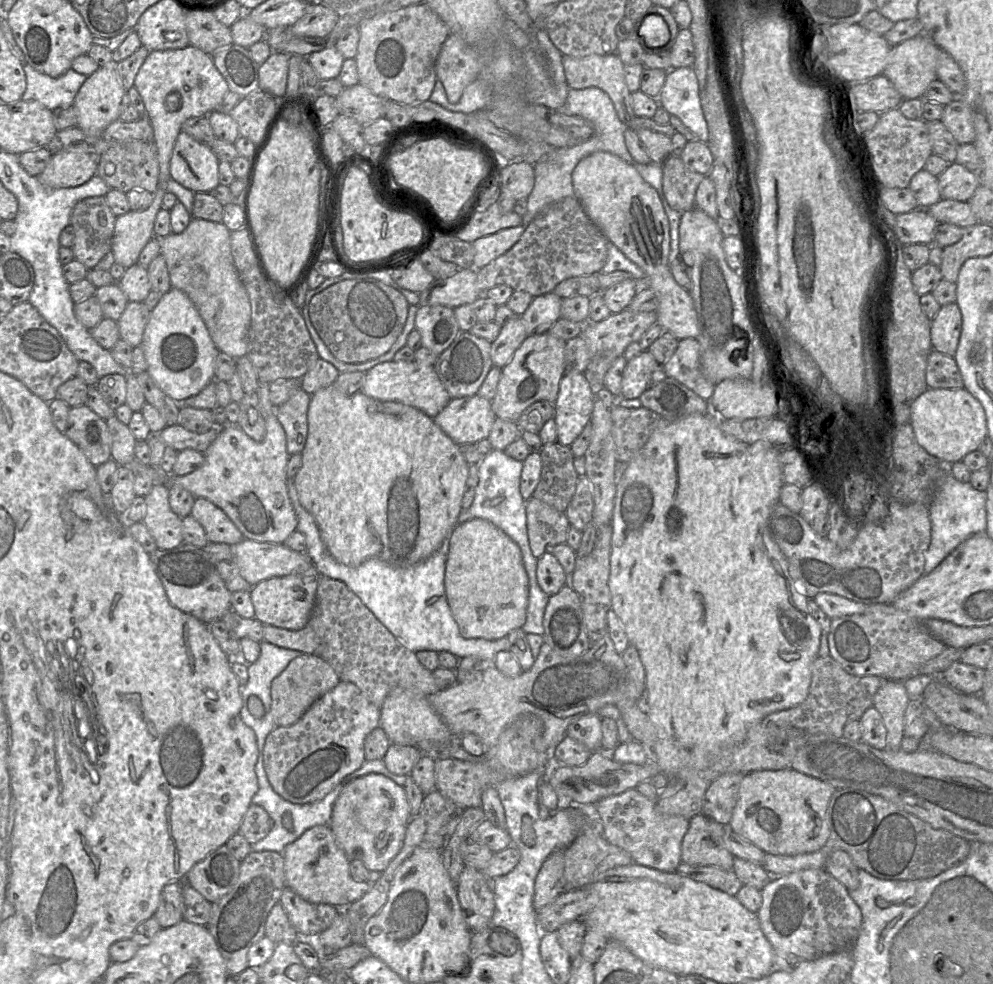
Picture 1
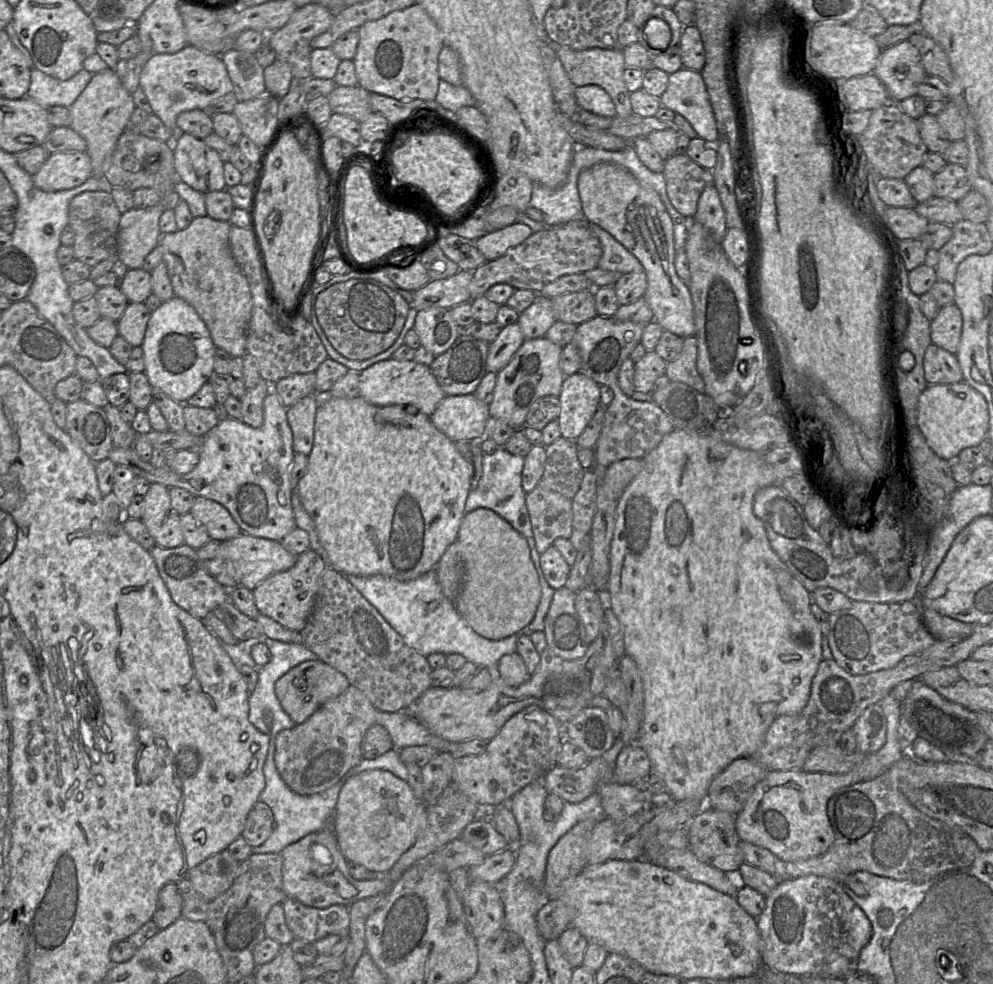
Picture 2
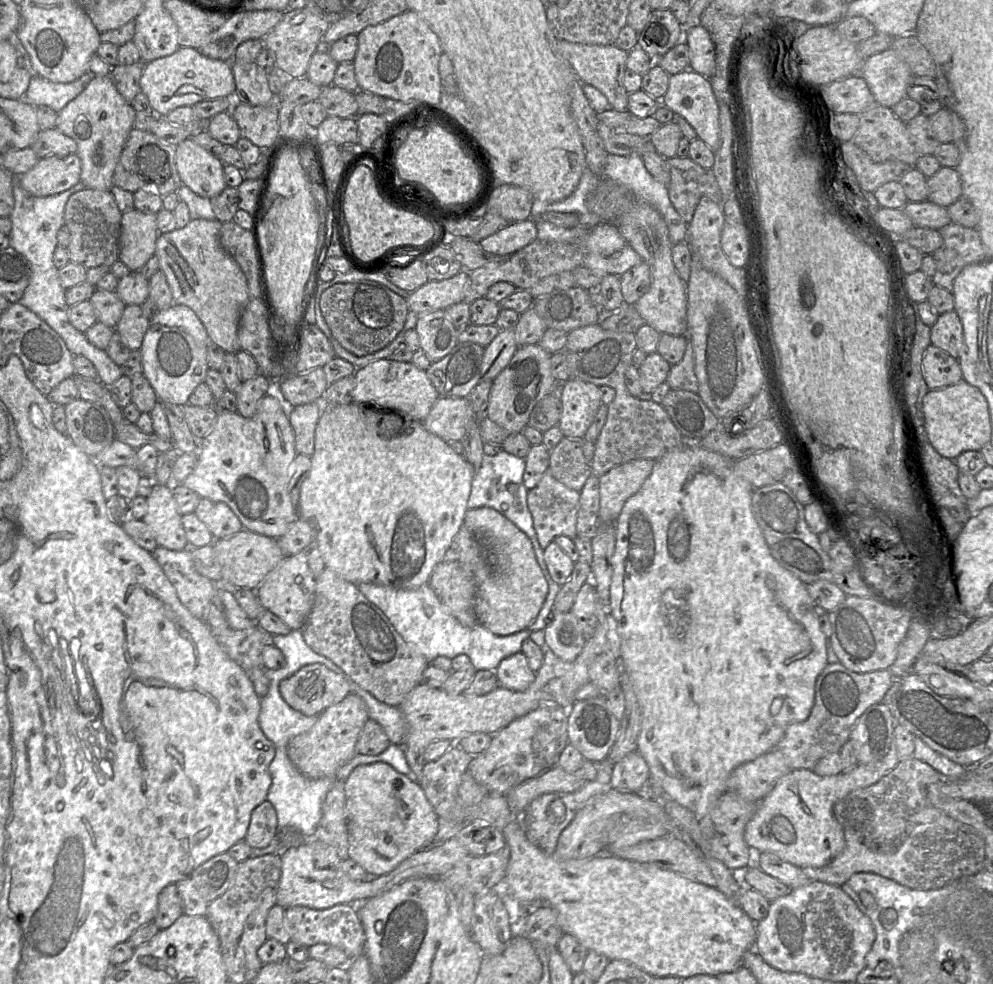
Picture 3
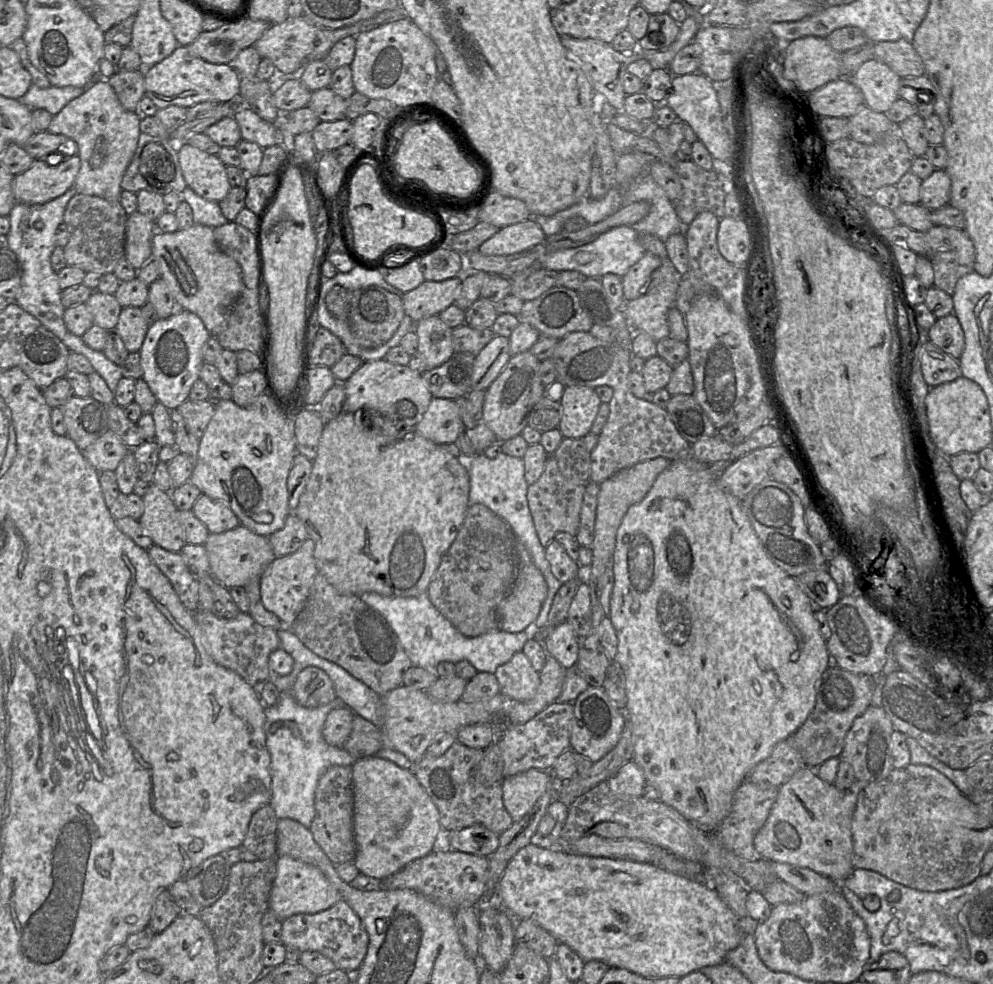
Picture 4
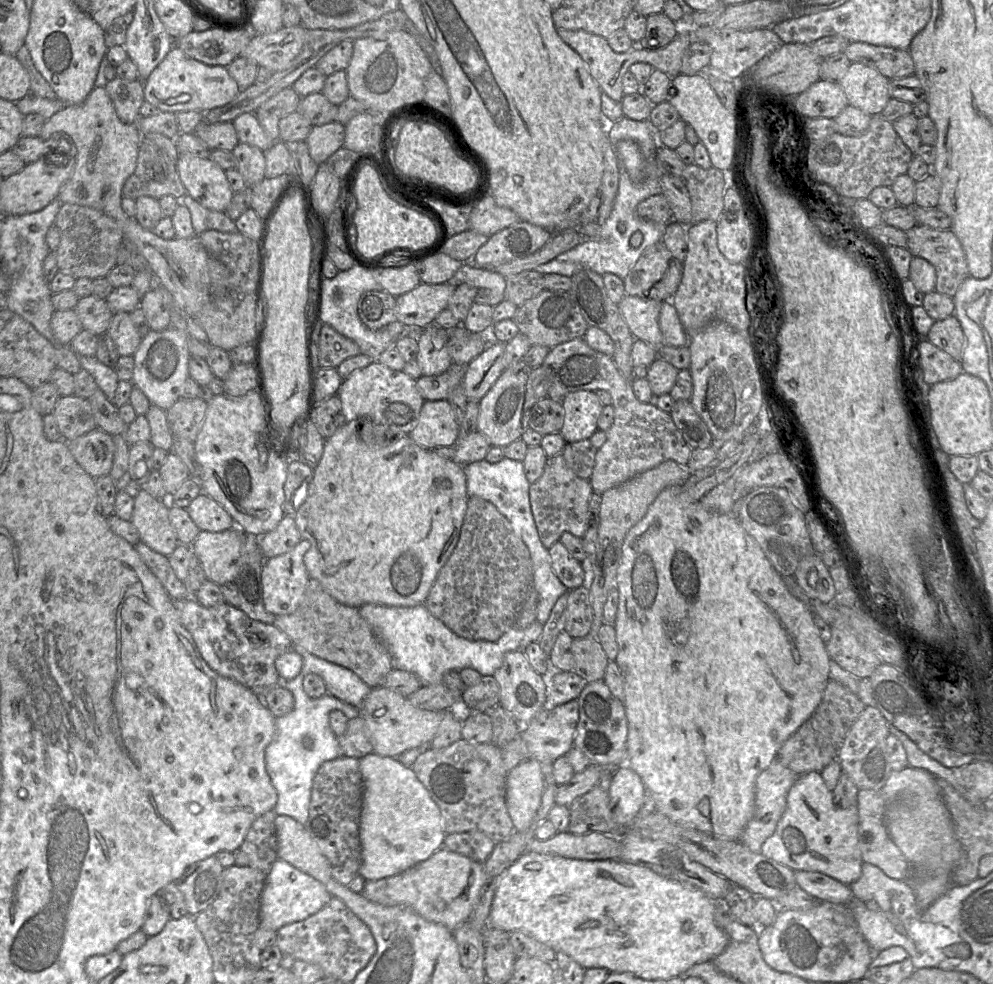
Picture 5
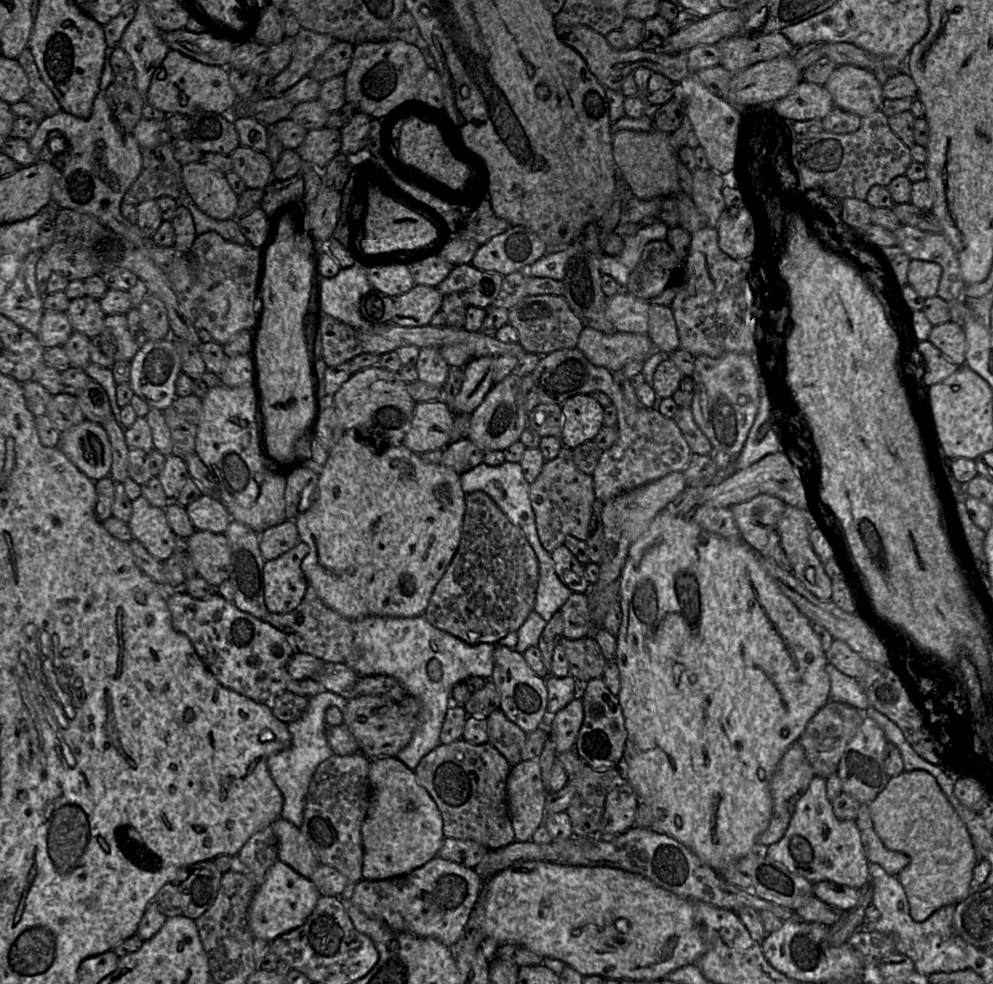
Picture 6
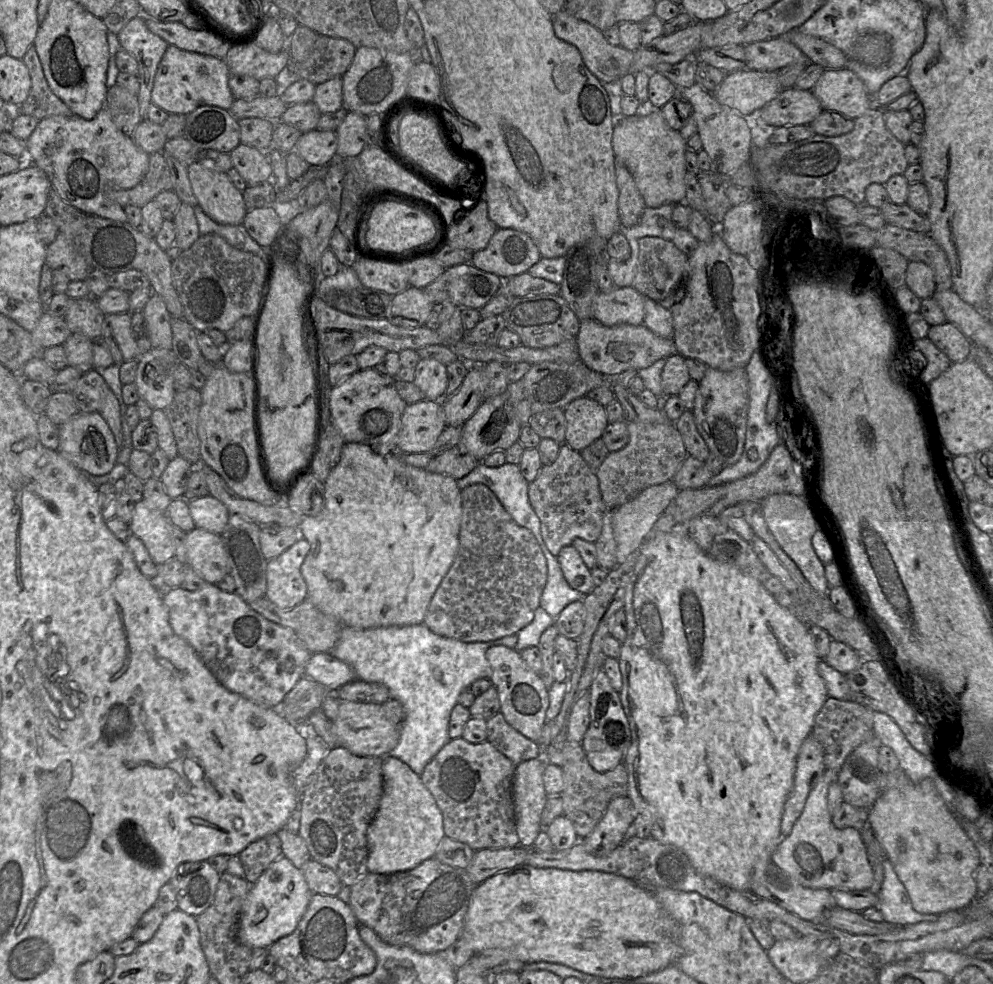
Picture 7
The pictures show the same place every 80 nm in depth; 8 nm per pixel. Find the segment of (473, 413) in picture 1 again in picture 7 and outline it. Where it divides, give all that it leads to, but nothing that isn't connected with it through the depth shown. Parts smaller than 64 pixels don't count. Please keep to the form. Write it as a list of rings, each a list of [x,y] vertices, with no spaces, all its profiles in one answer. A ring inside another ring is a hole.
[[[423,399],[407,404],[398,435],[398,453],[431,452],[447,426],[441,401]]]

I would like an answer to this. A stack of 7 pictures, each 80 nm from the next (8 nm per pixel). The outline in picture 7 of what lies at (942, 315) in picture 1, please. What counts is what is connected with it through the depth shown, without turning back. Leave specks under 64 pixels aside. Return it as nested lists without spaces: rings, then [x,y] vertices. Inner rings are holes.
[[[948,321],[931,326],[927,338],[946,354],[952,363],[964,361],[971,356],[971,341]]]

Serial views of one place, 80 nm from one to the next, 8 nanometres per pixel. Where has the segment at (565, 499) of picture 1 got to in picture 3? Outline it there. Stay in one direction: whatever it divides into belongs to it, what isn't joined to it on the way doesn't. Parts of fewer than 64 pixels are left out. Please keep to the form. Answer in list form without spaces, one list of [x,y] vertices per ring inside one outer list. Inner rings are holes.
[[[563,437],[549,452],[548,471],[566,487],[580,492],[592,474],[591,463],[584,457],[583,439]]]

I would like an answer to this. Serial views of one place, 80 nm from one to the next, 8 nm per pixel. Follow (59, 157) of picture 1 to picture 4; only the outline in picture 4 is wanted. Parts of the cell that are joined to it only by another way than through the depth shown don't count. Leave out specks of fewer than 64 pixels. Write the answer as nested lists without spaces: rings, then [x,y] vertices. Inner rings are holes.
[[[71,156],[56,165],[50,165],[45,159],[35,160],[28,170],[14,176],[12,189],[16,203],[44,204],[74,185],[80,170],[79,157]]]

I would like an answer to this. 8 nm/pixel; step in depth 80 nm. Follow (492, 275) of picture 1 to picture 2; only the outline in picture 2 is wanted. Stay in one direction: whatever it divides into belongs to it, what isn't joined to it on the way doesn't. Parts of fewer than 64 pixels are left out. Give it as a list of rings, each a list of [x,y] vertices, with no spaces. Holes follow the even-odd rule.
[[[583,218],[542,230],[530,235],[521,244],[508,249],[497,259],[488,261],[473,271],[470,283],[472,299],[482,296],[495,284],[505,283],[517,289],[539,293],[543,287],[564,275],[585,273],[597,268],[602,255],[599,240],[591,233]]]

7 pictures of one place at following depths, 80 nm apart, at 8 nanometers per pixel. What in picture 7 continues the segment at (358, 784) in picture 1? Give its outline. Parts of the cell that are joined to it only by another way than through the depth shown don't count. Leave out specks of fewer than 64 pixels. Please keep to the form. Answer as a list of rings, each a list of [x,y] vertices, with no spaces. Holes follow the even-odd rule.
[[[383,757],[382,778],[382,794],[366,832],[367,869],[376,874],[408,871],[435,856],[445,836],[442,813],[420,776],[398,758]]]

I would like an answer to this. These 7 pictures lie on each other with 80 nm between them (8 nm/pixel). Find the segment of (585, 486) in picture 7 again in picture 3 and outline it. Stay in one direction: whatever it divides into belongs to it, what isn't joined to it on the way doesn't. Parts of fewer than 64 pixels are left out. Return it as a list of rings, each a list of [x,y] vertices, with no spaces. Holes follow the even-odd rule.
[[[546,471],[539,483],[527,494],[527,506],[532,515],[533,526],[541,548],[545,549],[557,536],[577,537],[576,522],[580,506],[580,492],[557,481]]]

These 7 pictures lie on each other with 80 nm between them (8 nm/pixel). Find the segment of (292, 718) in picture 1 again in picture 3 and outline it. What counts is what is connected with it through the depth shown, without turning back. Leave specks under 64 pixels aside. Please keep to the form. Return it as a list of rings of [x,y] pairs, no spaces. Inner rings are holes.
[[[321,663],[308,664],[279,683],[283,700],[295,711],[318,716],[350,693],[350,678]]]

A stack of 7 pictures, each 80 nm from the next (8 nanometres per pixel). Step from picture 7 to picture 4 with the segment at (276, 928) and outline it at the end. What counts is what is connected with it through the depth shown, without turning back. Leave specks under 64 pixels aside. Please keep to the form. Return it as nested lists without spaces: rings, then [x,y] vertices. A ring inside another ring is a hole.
[[[276,856],[277,873],[269,899],[269,910],[280,920],[296,914],[315,914],[342,900],[341,894],[316,867],[290,856]]]

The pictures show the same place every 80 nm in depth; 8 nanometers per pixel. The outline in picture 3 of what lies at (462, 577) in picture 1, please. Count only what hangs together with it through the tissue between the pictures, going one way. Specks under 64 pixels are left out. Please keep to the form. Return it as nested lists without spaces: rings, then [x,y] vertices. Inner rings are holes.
[[[490,507],[468,509],[463,526],[477,537],[488,557],[488,564],[476,573],[475,612],[478,625],[498,636],[512,635],[527,629],[536,620],[548,594],[548,584],[537,562],[530,539],[514,523]]]

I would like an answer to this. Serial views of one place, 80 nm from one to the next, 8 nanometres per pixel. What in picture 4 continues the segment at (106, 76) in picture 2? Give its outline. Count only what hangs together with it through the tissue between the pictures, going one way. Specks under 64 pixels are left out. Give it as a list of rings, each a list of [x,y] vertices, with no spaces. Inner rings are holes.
[[[105,79],[95,82],[79,97],[71,100],[54,115],[47,129],[73,139],[79,148],[80,170],[72,187],[77,193],[119,200],[121,181],[137,149],[140,117],[125,110],[114,89]]]

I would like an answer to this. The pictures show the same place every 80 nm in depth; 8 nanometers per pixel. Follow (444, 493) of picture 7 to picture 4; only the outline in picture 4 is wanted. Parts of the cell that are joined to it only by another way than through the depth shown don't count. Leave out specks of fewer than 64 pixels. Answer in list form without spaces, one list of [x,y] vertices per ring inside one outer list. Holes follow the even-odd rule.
[[[345,411],[324,425],[317,456],[312,461],[311,475],[293,513],[303,522],[309,538],[315,542],[314,558],[318,573],[341,594],[360,596],[364,592],[376,592],[392,597],[418,596],[427,593],[442,557],[452,545],[464,522],[469,507],[469,490],[467,462],[462,457],[454,457],[439,444],[423,437],[415,427],[404,427],[397,435],[374,433],[364,426],[358,426],[354,414]]]

